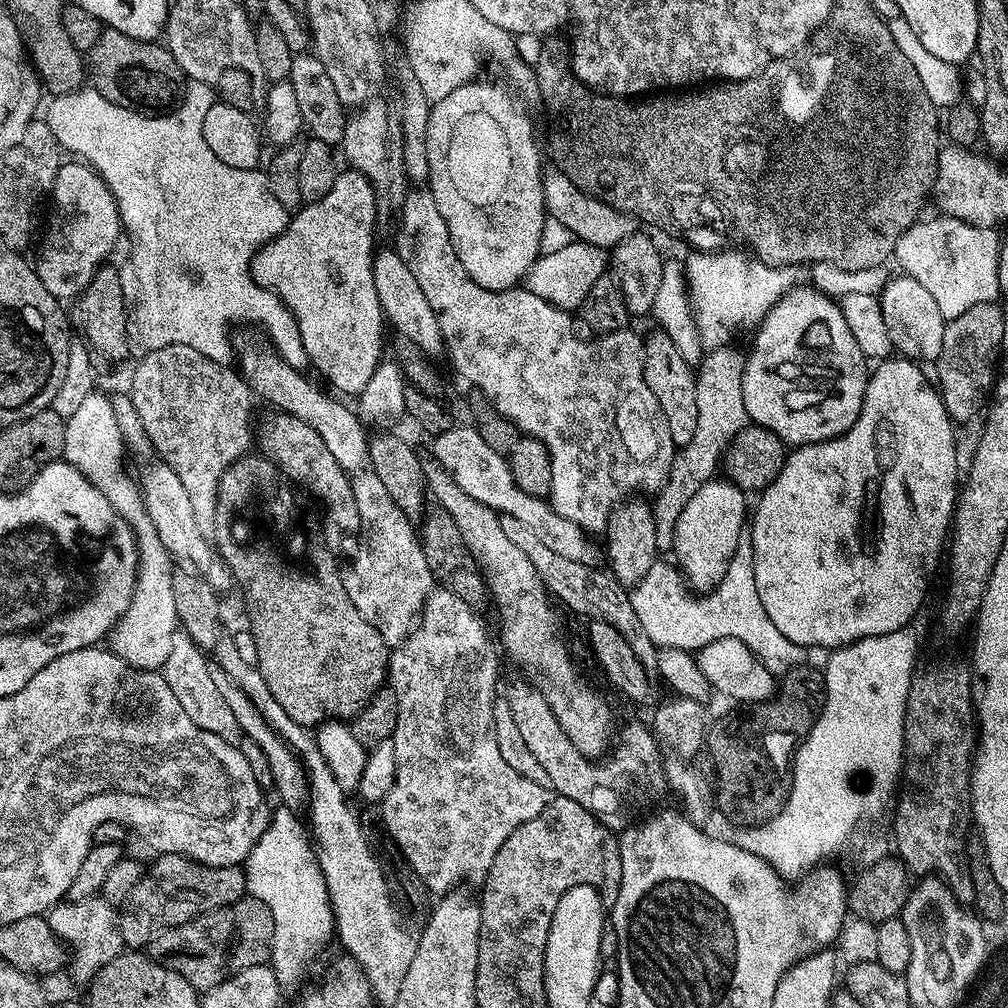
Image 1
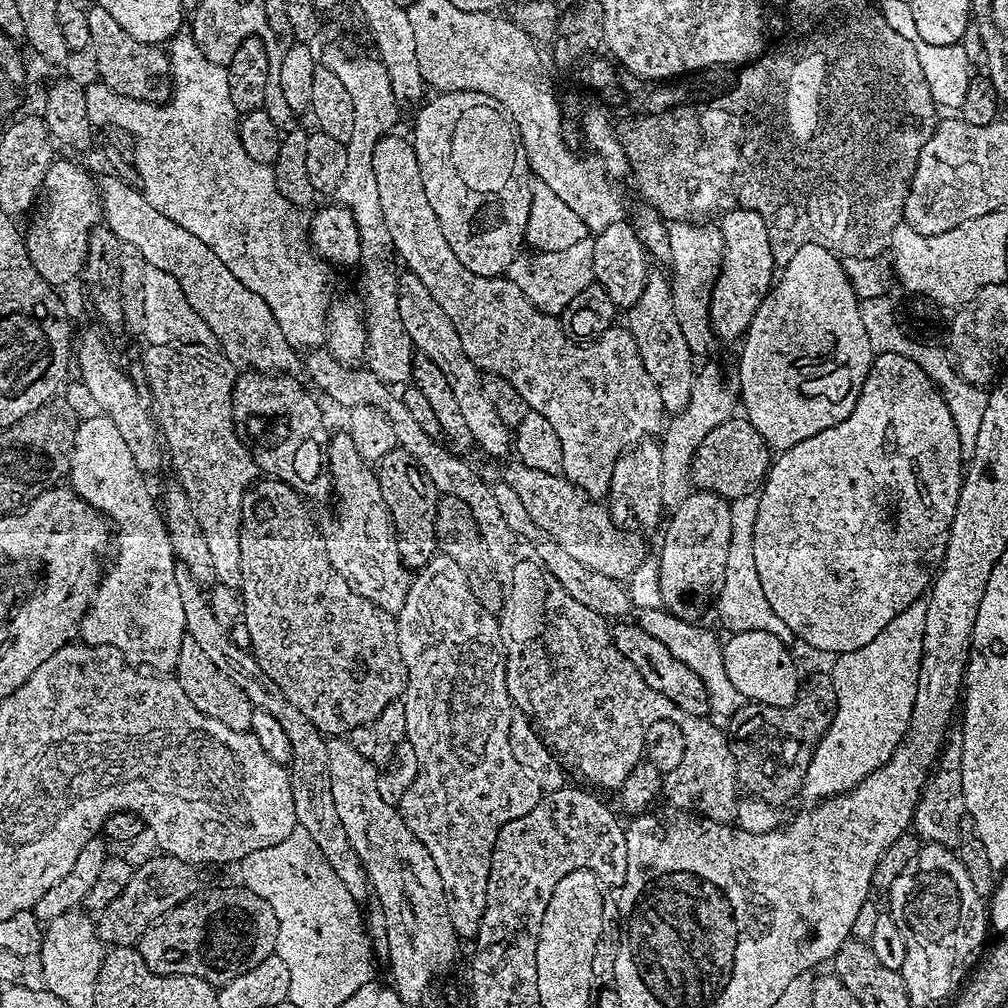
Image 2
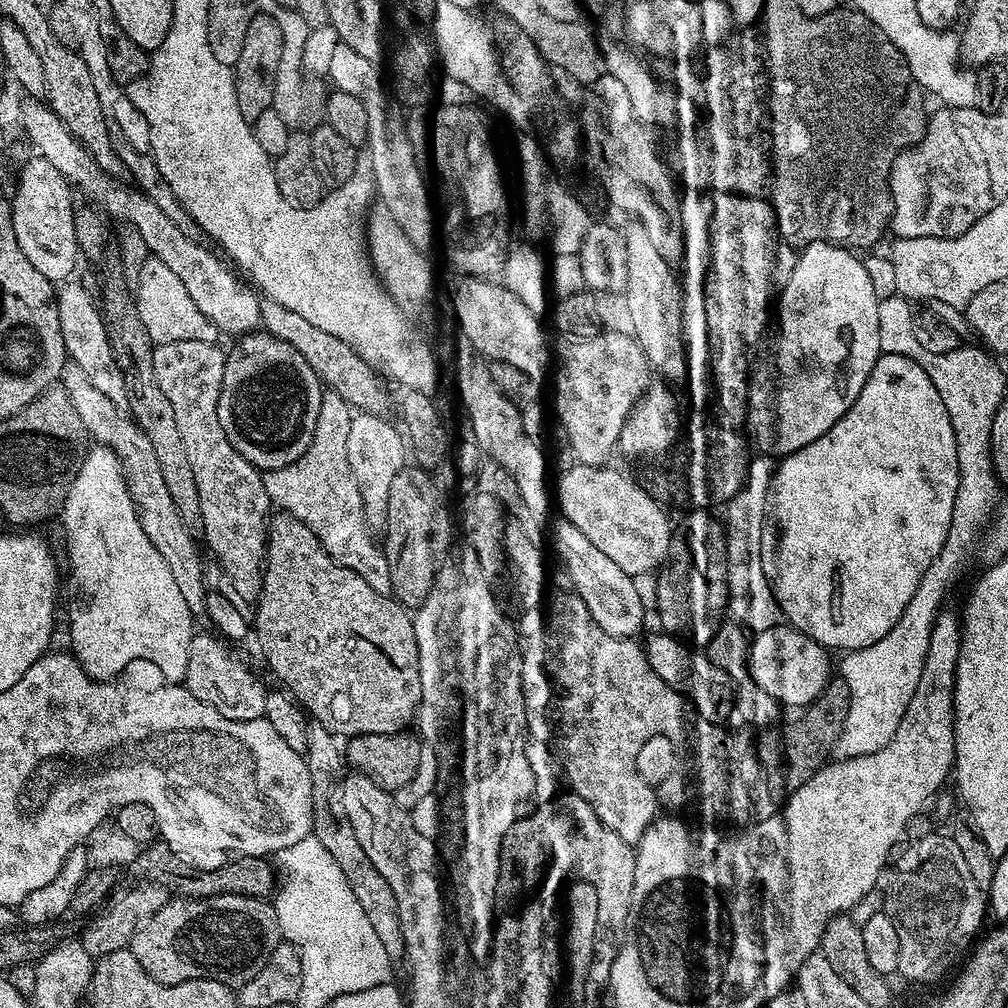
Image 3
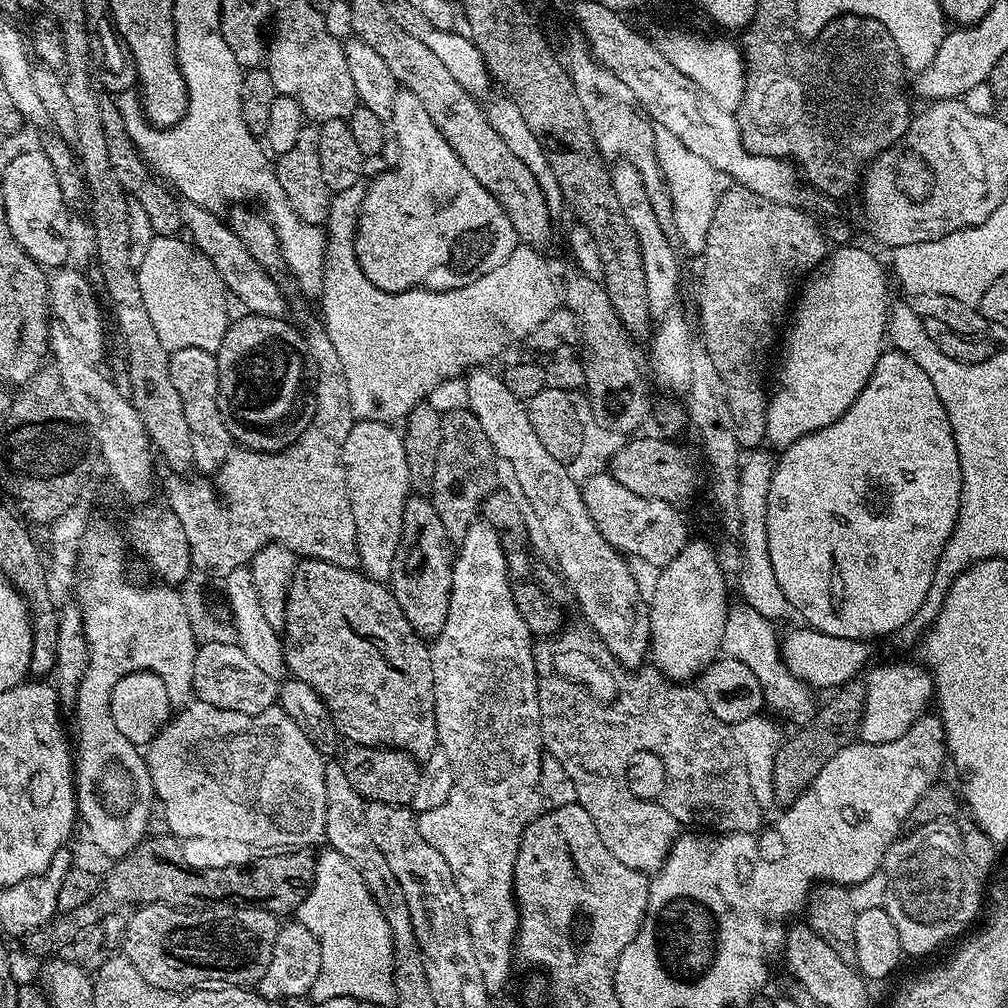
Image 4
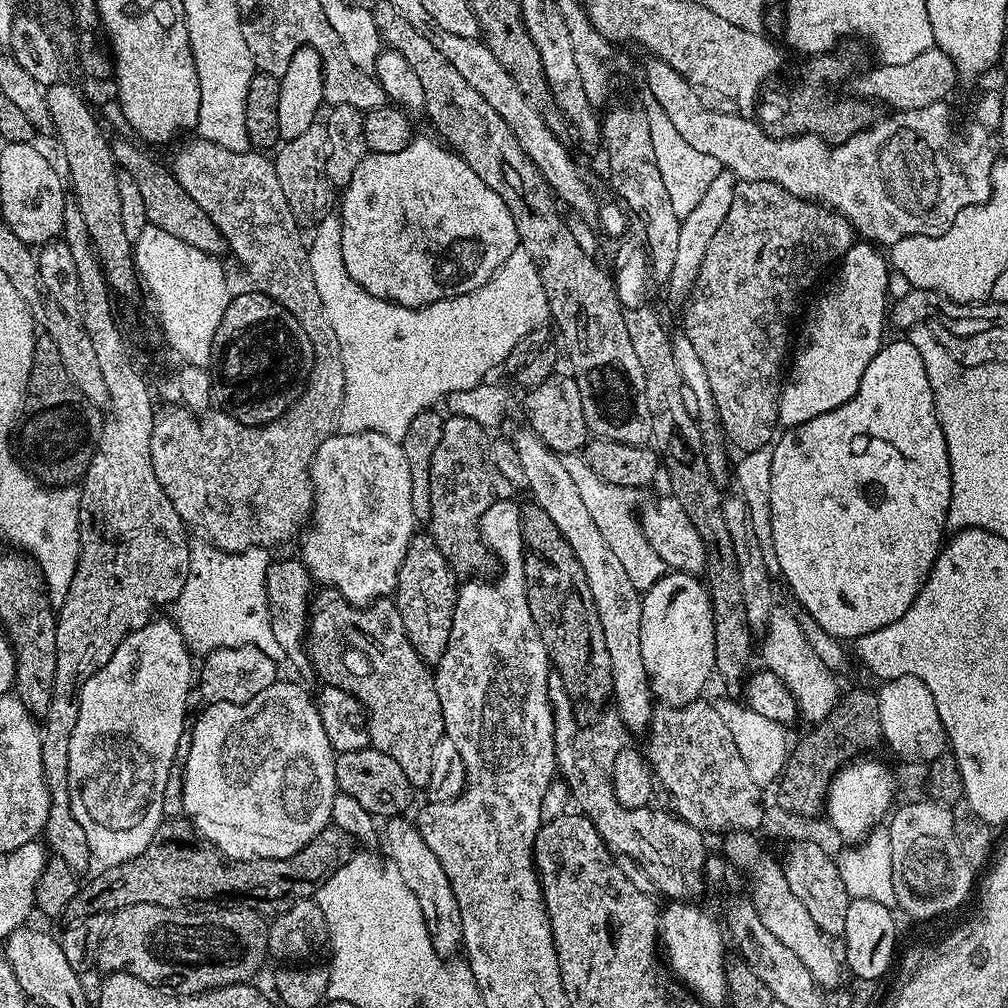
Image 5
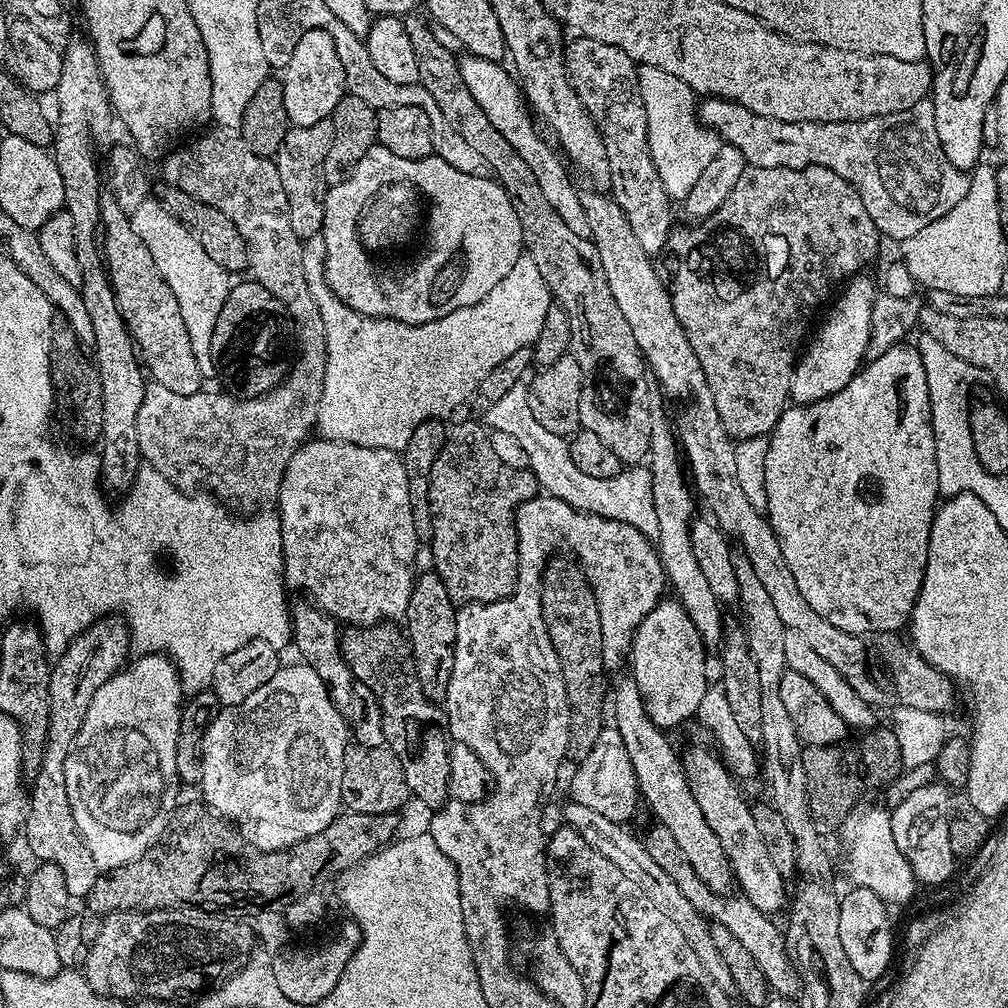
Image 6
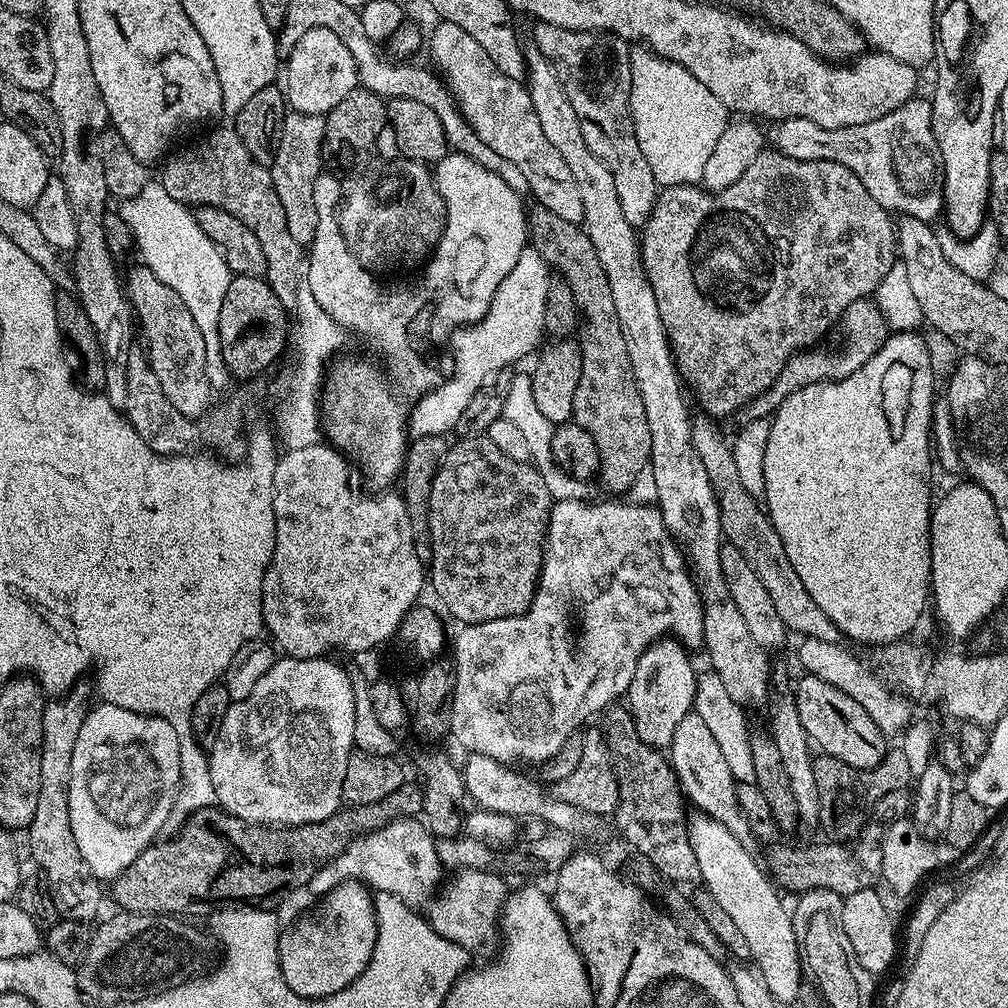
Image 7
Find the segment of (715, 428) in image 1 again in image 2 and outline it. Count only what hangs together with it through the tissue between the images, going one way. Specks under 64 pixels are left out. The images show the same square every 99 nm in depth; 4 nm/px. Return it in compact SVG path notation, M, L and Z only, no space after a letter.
M704 364L701 368L699 365L692 378L690 402L686 410L675 413L662 432L662 502L665 509L675 510L693 492L692 459L698 446L706 438L706 434L714 430L714 426L733 419L732 400L734 404L734 392L733 389L732 392L728 389L723 370L716 364Z

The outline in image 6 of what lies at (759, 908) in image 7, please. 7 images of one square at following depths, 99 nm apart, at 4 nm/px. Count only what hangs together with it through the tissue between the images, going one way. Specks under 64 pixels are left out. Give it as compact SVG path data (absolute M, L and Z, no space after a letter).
M624 678L616 684L616 693L612 696L612 716L622 742L626 742L626 754L630 754L630 766L638 778L638 786L643 801L652 807L663 828L670 831L681 848L682 854L689 860L698 878L714 892L727 893L734 884L732 863L718 840L718 834L710 828L710 822L702 814L698 802L692 793L688 776L684 773L681 753L672 749L668 741L669 733L659 728L646 712L642 694L631 678Z

